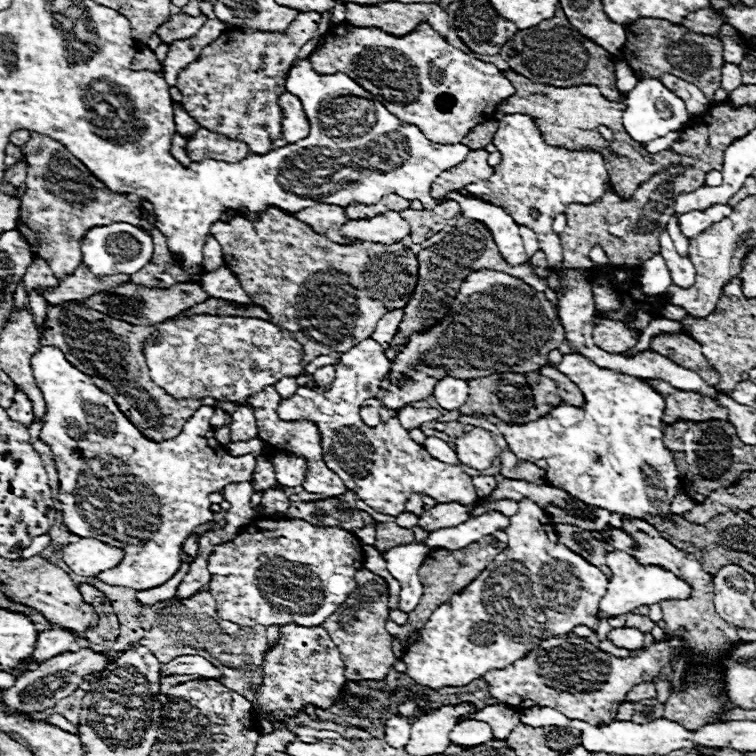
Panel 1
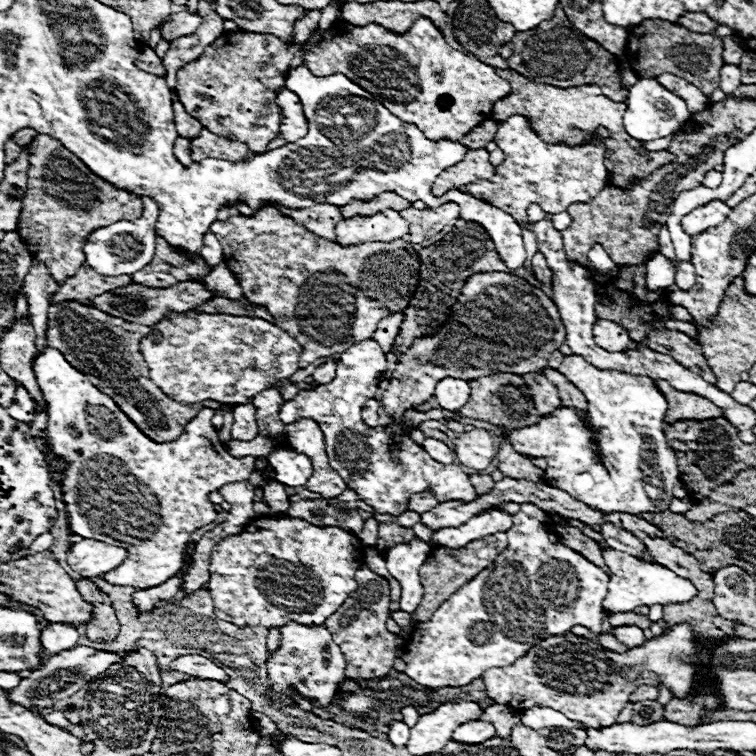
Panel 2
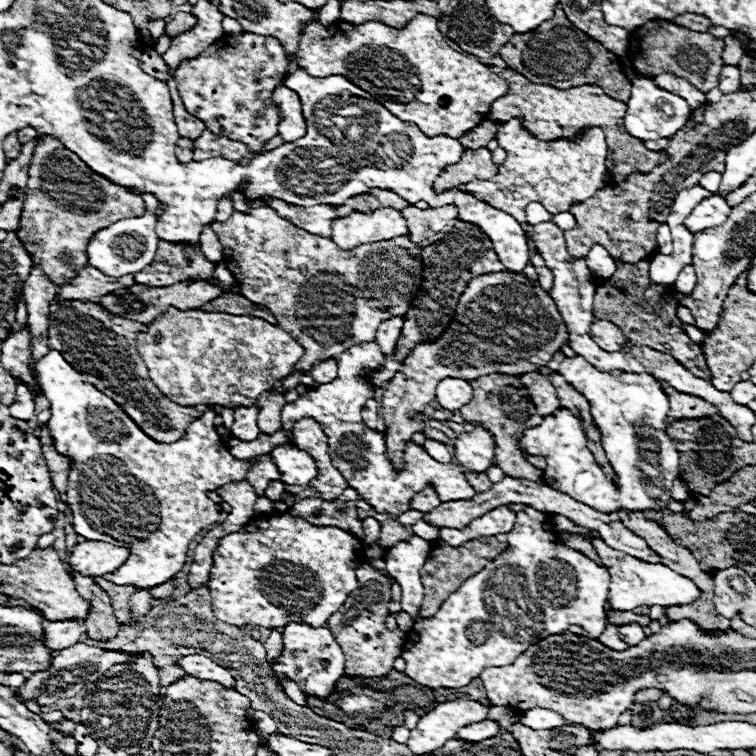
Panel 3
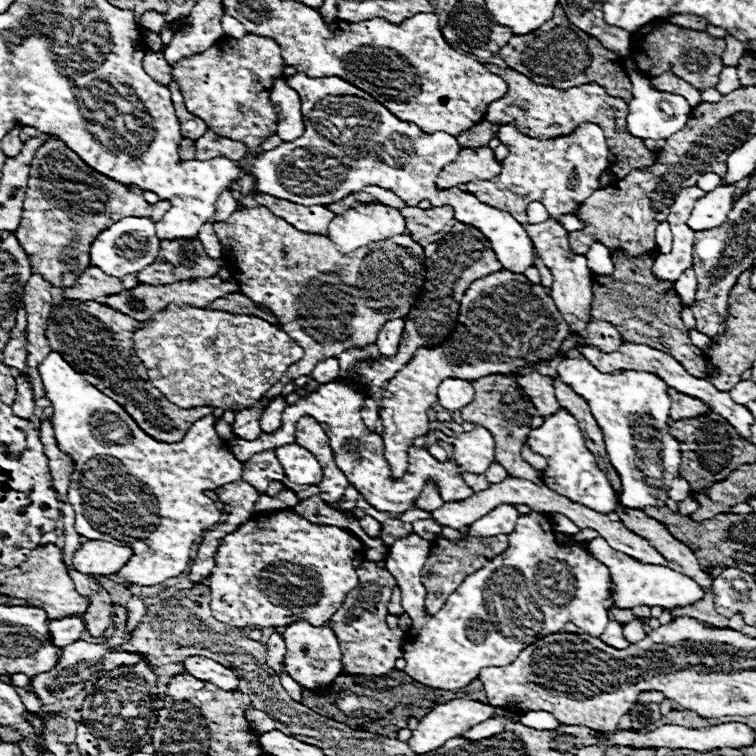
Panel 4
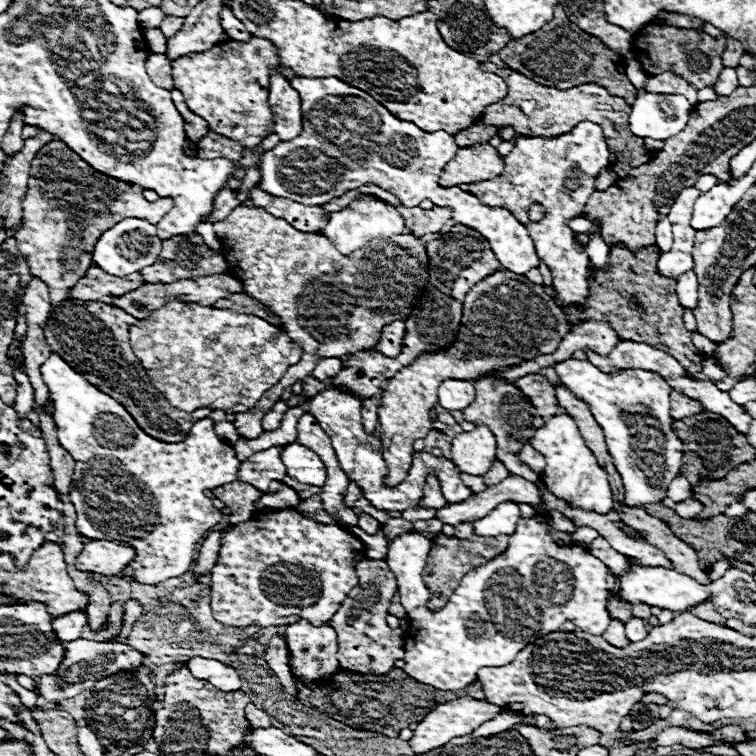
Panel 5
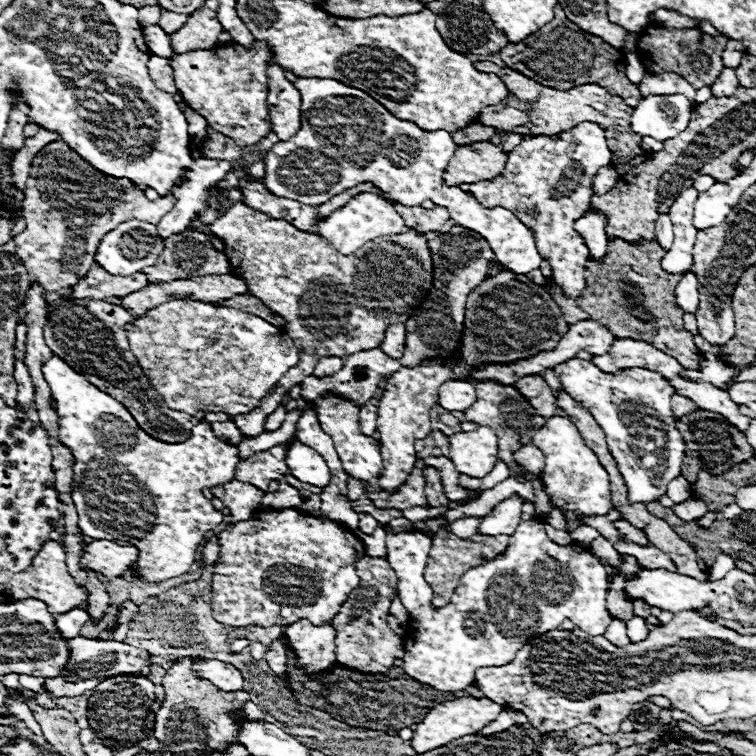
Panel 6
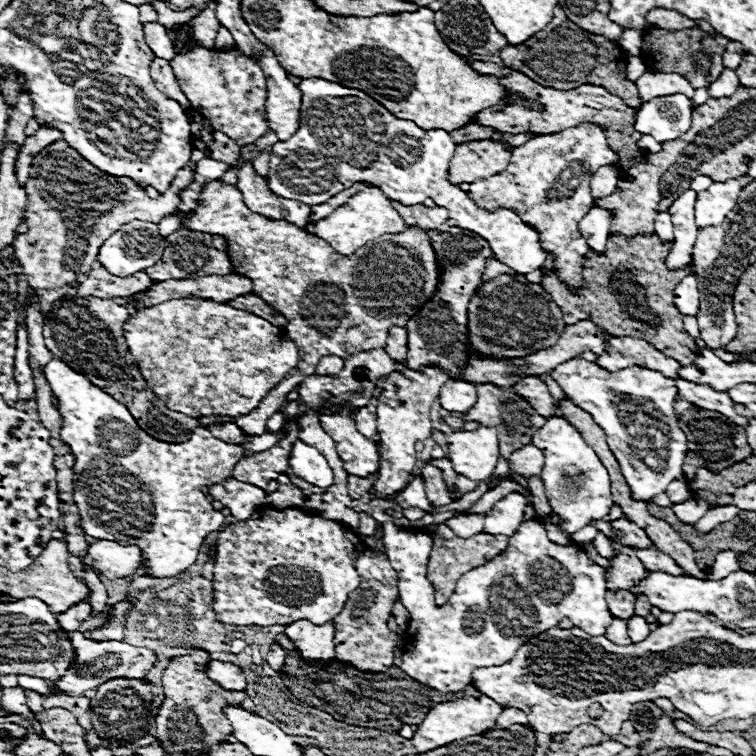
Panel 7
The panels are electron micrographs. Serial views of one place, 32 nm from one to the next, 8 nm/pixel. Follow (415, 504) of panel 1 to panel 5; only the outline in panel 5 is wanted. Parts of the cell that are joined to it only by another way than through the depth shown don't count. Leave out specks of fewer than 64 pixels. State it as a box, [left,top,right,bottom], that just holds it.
[420,472,448,508]

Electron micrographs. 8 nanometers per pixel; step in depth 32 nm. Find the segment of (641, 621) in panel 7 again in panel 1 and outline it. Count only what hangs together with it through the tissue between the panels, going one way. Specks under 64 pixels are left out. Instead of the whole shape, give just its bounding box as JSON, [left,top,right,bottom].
[608,628,644,650]

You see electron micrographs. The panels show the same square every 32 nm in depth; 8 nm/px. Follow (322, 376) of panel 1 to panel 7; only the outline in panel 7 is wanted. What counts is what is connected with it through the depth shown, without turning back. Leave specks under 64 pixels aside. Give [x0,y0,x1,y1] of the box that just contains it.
[316,356,344,376]

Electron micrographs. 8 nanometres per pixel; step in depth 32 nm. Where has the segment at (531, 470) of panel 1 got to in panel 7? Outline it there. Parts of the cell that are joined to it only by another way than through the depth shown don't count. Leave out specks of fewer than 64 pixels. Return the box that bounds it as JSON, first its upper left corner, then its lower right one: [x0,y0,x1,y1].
[466,384,546,460]

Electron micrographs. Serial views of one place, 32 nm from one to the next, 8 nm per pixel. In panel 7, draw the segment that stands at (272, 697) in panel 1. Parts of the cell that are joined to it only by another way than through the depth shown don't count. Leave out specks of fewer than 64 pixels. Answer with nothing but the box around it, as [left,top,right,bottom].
[286,620,334,662]

